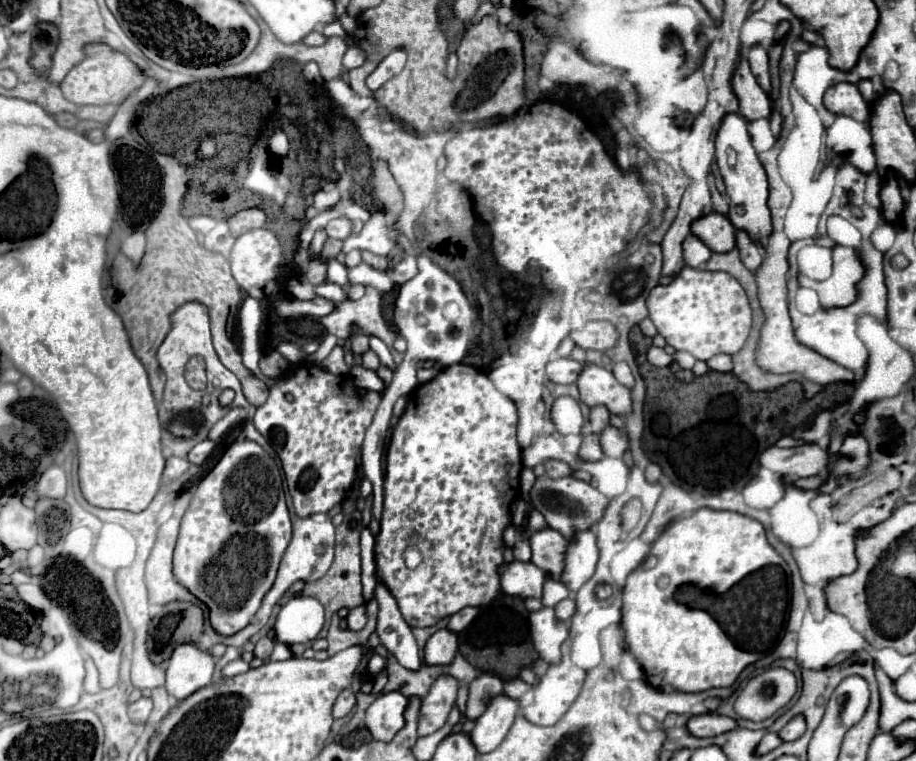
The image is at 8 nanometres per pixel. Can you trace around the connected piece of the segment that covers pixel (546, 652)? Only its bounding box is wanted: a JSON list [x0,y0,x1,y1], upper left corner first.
[529,607,569,665]

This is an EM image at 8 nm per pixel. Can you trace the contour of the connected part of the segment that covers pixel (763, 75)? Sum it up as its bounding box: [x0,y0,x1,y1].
[747,45,771,93]

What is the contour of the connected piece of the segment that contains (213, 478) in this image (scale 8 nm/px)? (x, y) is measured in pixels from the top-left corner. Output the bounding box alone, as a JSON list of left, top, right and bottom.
[173,439,291,637]

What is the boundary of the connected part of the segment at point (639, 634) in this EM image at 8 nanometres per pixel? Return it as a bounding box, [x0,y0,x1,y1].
[623,509,783,693]

